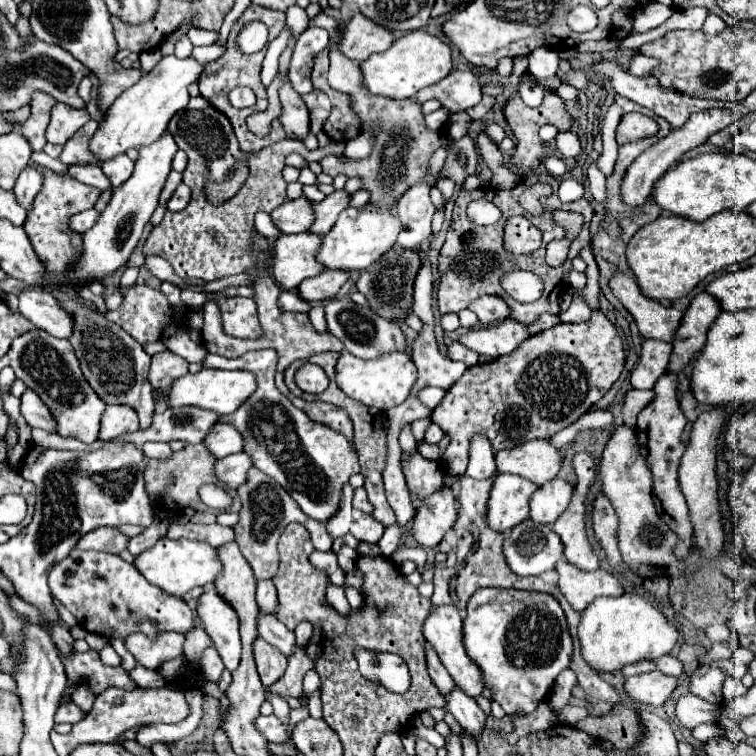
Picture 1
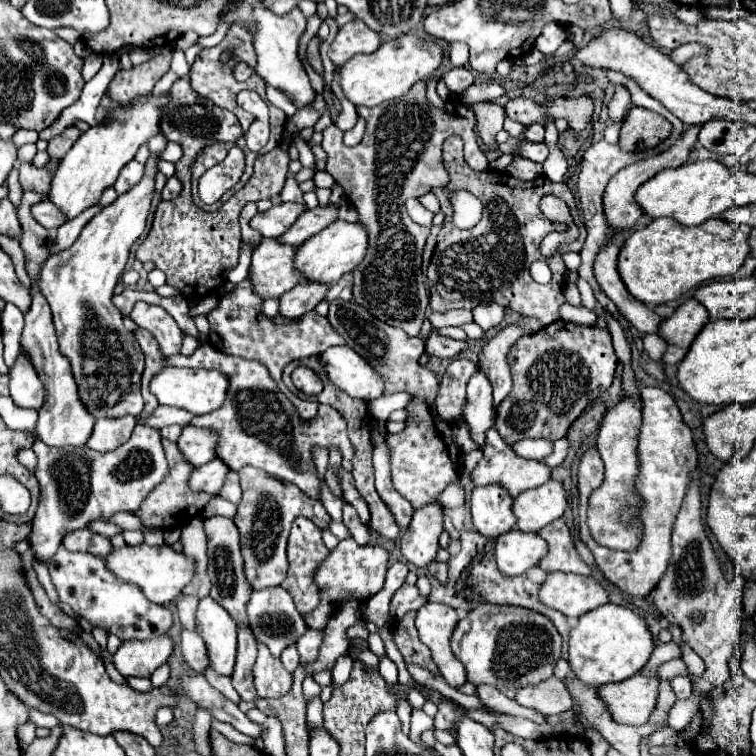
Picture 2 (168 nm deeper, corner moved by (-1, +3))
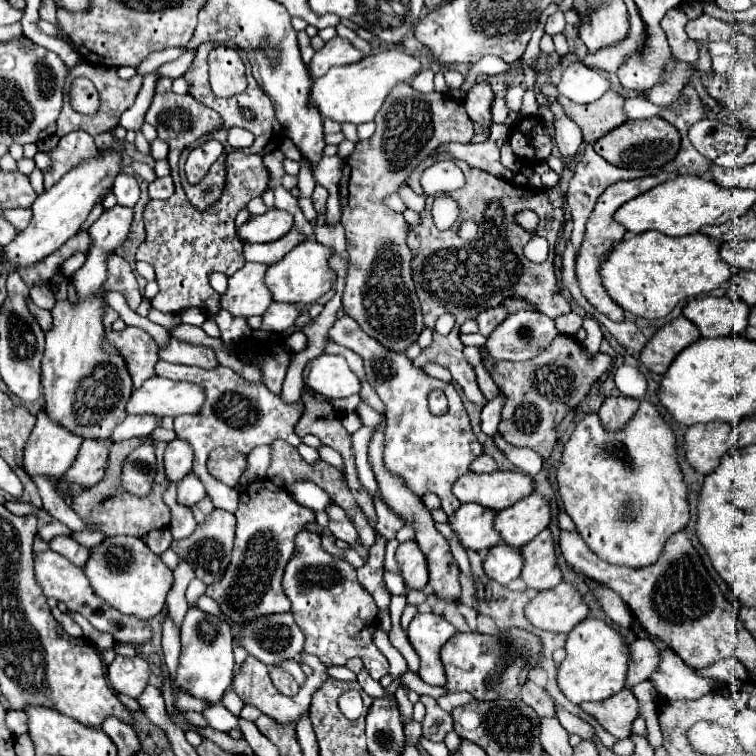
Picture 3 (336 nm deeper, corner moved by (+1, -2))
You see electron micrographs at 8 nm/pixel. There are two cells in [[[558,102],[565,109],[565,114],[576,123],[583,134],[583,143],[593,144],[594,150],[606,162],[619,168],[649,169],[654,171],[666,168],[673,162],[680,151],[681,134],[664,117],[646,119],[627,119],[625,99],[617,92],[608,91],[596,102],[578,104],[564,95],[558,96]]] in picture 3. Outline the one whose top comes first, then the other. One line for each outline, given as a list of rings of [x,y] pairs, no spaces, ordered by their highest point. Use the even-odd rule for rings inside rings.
[[[608,91],[596,102],[578,104],[564,95],[558,96],[558,102],[565,109],[565,114],[576,123],[583,134],[583,143],[593,144],[608,134],[616,126],[627,121],[625,99],[617,92]]]
[[[648,117],[646,119],[627,119],[623,125],[616,126],[602,138],[594,142],[594,150],[599,156],[604,157],[606,162],[612,163],[619,168],[635,168],[638,170],[649,169],[654,171],[666,168],[673,162],[680,151],[681,134],[664,117]]]

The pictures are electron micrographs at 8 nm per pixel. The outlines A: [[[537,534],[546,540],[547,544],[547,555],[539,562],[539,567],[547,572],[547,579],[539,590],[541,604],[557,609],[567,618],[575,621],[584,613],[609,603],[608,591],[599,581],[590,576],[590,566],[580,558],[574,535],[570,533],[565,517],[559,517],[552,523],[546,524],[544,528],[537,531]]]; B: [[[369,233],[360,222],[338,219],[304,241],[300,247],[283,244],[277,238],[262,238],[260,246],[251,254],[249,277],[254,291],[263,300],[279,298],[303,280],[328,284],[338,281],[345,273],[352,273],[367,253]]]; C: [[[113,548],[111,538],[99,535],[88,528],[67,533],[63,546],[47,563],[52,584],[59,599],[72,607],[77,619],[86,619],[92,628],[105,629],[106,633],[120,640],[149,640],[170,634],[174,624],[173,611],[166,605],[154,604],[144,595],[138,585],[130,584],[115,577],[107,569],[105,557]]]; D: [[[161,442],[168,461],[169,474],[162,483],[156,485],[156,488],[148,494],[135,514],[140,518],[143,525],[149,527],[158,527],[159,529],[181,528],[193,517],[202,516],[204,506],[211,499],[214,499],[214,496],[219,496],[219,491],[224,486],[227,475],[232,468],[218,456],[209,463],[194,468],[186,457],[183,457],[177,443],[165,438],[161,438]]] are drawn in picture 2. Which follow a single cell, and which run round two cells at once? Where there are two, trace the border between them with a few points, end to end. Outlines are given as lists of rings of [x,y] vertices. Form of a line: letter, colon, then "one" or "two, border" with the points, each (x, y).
A: two, border (547, 574), (550, 571), (563, 571), (589, 576)
B: two, border (298, 247), (294, 253), (293, 265), (305, 279)
C: two, border (63, 546), (69, 550), (87, 551), (104, 558)
D: two, border (195, 468), (190, 473), (189, 485), (195, 491), (205, 491), (215, 495)

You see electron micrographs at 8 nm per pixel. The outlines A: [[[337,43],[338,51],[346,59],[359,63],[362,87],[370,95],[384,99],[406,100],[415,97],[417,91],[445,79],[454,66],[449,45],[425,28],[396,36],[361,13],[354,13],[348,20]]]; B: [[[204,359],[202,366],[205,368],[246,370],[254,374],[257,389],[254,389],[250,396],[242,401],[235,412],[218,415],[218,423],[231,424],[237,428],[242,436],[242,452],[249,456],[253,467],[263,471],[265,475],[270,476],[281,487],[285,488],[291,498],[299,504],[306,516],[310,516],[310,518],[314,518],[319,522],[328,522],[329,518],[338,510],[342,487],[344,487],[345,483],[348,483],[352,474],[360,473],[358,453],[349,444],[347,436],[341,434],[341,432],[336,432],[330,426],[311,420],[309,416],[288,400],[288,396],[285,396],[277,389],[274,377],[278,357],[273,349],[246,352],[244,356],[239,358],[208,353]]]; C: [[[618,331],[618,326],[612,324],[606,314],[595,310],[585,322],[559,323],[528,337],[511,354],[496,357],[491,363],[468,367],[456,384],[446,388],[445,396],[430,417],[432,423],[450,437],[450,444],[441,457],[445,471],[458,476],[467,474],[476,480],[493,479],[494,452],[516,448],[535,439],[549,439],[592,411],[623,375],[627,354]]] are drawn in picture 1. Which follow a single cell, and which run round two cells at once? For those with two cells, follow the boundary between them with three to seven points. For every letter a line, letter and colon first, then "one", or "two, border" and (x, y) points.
A: two, border (395, 35), (392, 43), (386, 50), (373, 53), (359, 63)
B: one
C: two, border (493, 452), (489, 440), (482, 433), (477, 432), (469, 440), (468, 461), (465, 473)

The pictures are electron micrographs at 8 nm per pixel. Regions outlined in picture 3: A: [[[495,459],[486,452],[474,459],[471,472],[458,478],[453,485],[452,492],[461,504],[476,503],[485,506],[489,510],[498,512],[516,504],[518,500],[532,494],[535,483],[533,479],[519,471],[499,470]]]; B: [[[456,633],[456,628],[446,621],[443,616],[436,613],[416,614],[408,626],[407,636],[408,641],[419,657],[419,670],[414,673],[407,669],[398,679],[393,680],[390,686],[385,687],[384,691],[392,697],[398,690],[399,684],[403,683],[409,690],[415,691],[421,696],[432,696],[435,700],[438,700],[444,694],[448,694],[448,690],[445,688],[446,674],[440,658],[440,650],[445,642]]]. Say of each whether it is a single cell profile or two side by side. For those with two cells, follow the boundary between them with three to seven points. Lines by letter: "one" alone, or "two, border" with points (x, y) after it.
A: two, border (498, 470), (490, 472), (471, 471)
B: two, border (417, 673), (425, 683), (444, 686)

